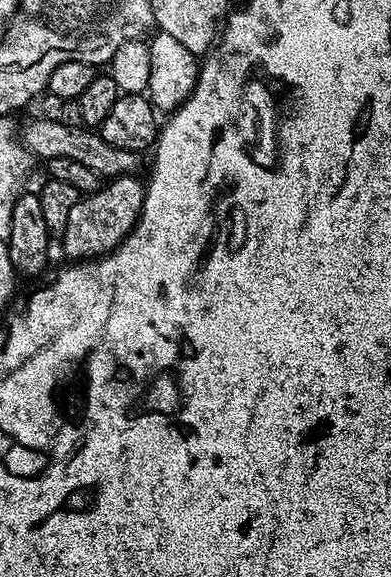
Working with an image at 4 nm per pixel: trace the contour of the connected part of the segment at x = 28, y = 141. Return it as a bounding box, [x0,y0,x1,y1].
[20,116,139,180]

